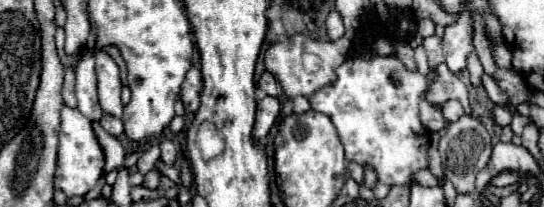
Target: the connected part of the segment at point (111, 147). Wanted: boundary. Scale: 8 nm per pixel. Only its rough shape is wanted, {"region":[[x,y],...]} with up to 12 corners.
{"region":[[98,122],[94,134],[106,156],[104,172],[122,166],[124,144]]}

